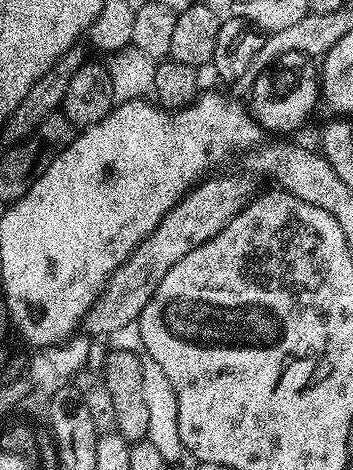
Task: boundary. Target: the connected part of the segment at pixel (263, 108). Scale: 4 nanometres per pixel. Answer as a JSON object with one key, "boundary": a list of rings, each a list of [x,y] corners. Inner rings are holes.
{"boundary":[[[288,52],[280,56],[263,74],[249,87],[250,102],[248,109],[263,131],[274,136],[290,136],[310,118],[310,113],[320,102],[320,70],[315,59],[300,52]]]}

